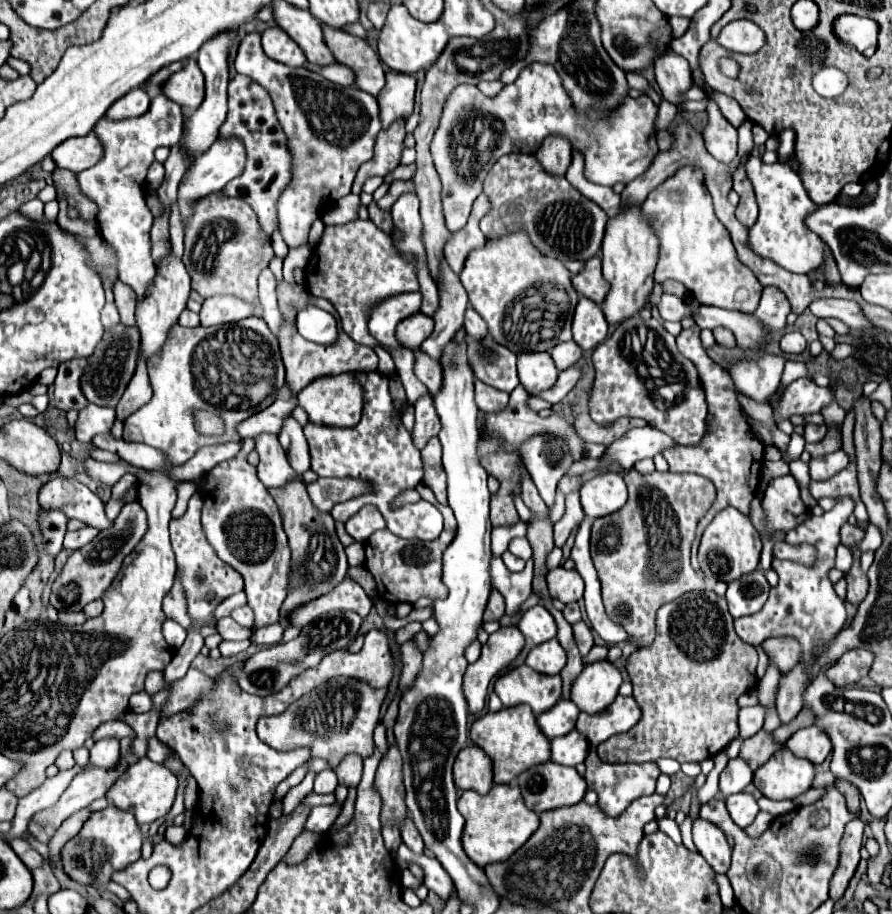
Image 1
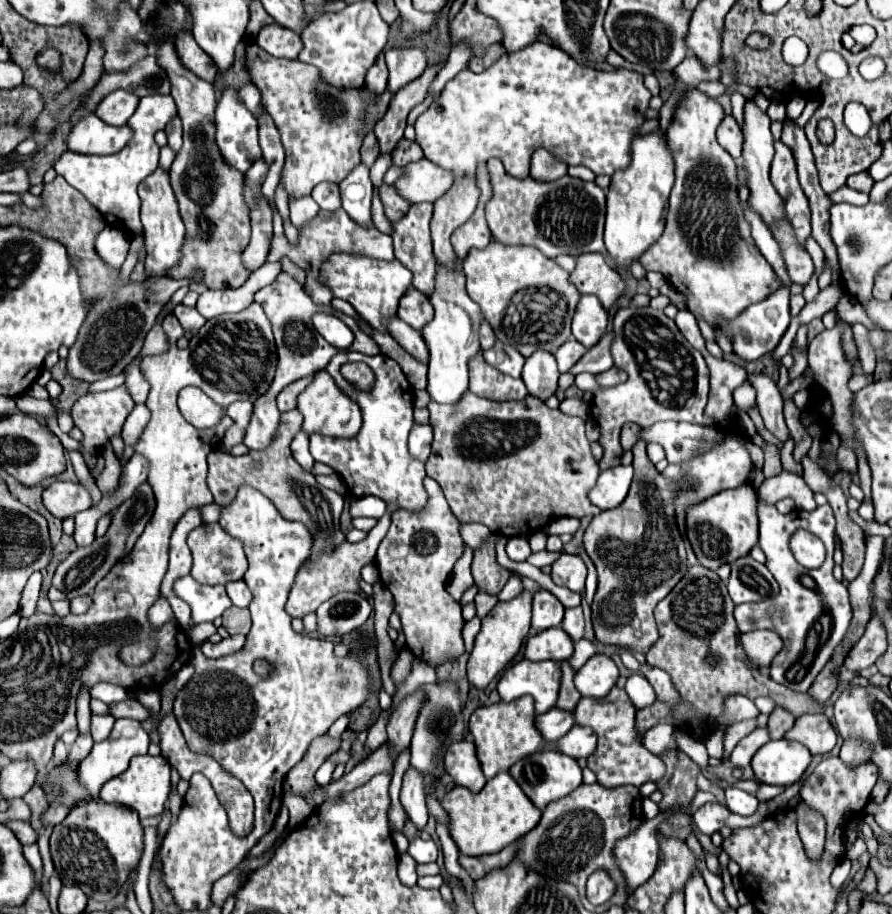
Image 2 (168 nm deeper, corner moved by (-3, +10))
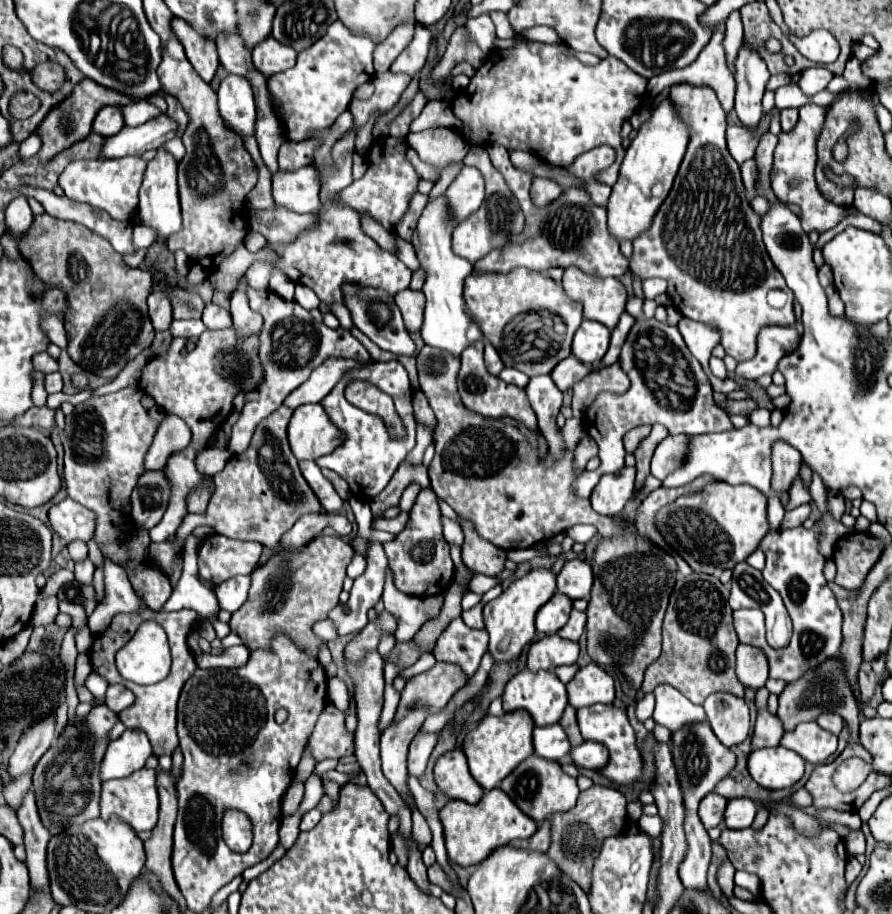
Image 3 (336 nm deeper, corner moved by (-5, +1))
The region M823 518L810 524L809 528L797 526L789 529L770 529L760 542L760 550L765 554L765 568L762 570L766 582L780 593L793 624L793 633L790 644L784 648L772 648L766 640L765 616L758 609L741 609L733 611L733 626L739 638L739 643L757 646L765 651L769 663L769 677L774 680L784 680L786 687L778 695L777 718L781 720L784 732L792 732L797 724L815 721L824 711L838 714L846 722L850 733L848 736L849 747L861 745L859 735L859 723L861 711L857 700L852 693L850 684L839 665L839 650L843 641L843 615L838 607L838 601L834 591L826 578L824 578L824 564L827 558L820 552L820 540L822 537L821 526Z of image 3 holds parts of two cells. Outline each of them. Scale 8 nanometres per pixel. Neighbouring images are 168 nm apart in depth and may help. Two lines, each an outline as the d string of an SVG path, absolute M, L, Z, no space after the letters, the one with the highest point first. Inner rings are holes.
M823 518L810 524L809 528L797 526L789 529L770 529L760 542L760 550L765 554L765 568L762 570L766 582L780 593L793 624L793 633L790 644L784 648L772 648L766 640L765 616L758 609L741 609L733 611L733 626L739 638L739 643L757 646L765 651L769 663L769 677L774 680L784 680L786 685L801 681L805 674L817 669L831 658L839 657L839 650L843 641L843 615L838 607L838 601L834 591L826 578L824 578L824 564L827 558L820 552L820 540L822 537L821 526Z
M839 657L831 658L817 669L808 672L805 677L801 678L801 681L786 685L784 691L778 695L777 709L777 718L781 720L784 732L792 732L797 724L802 722L815 721L824 711L834 712L844 719L850 730L847 745L849 747L861 745L859 723L862 715L851 686L846 681L841 665L839 665Z

